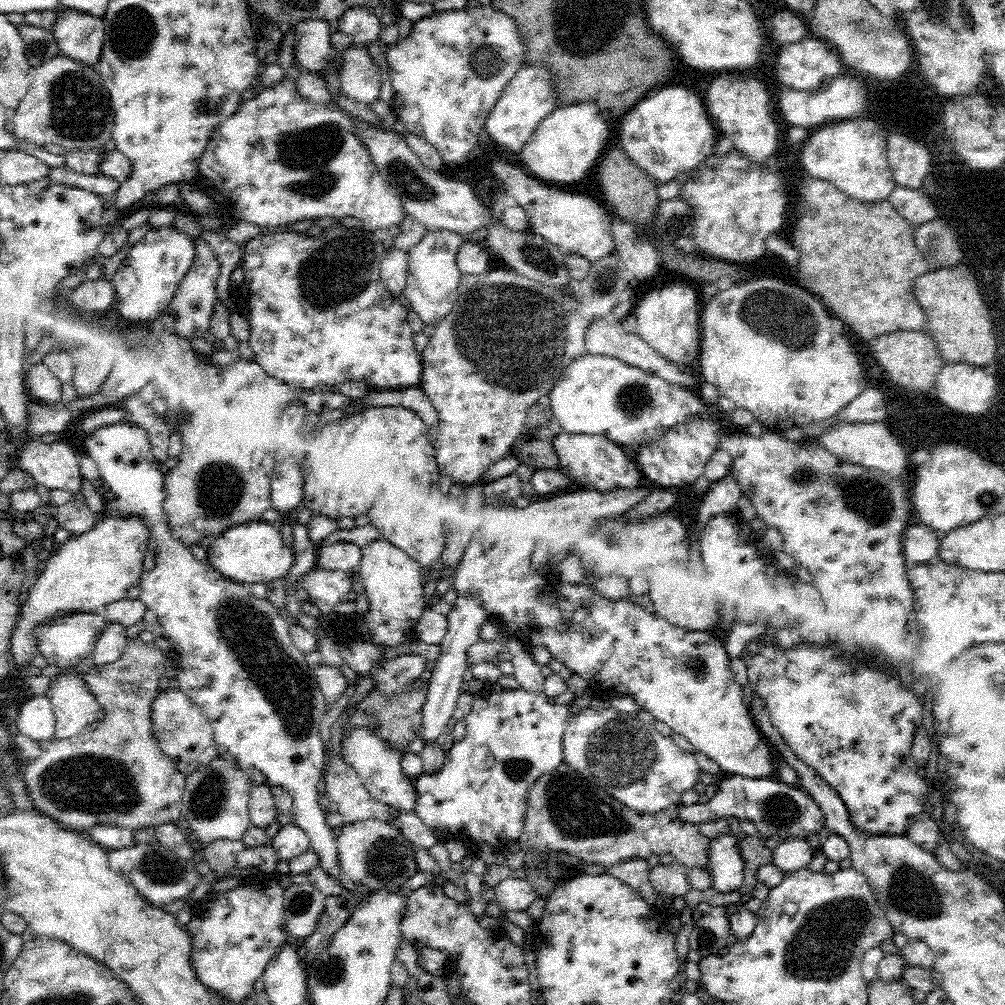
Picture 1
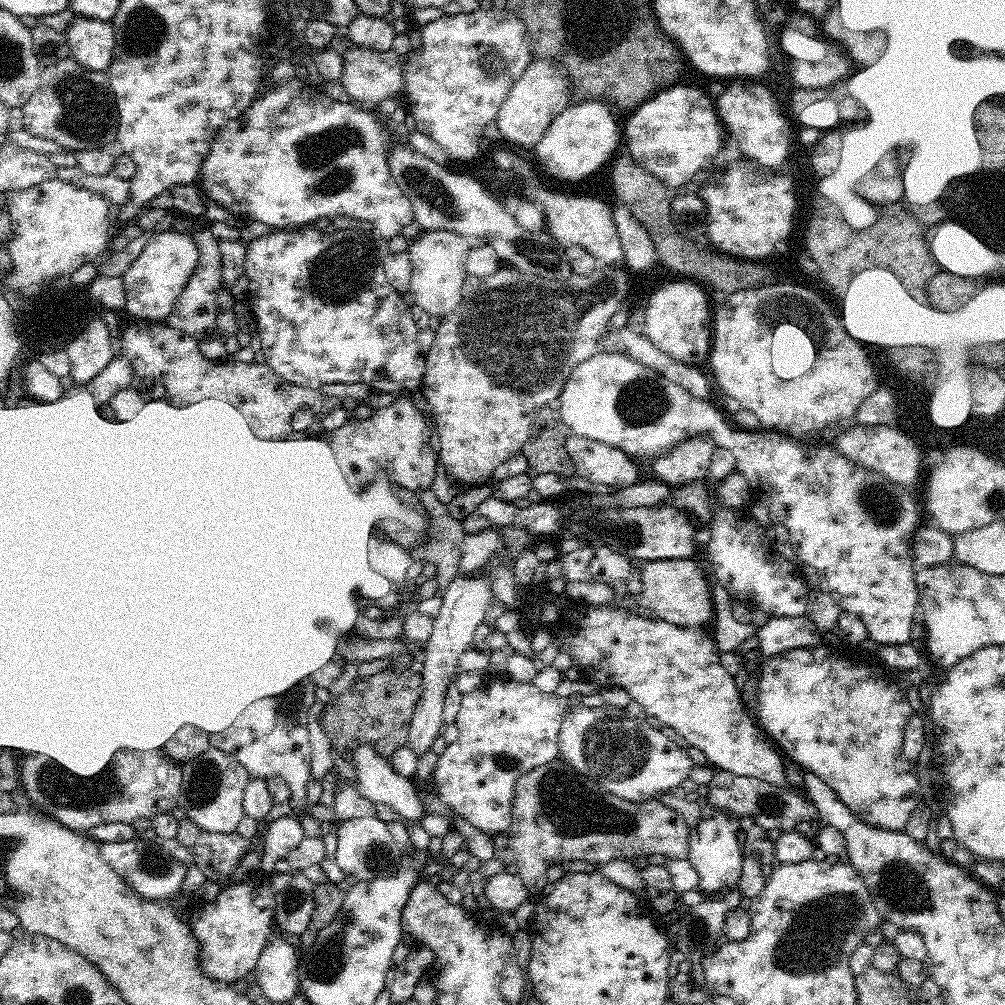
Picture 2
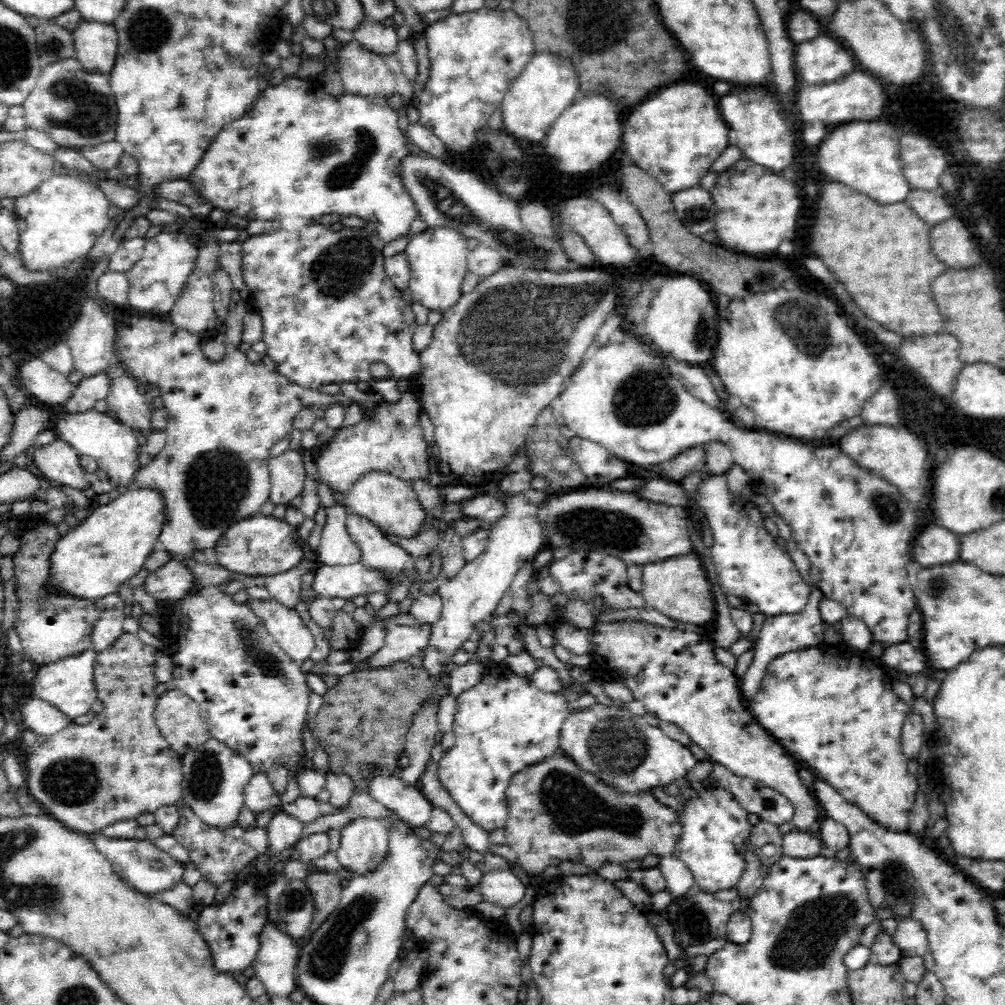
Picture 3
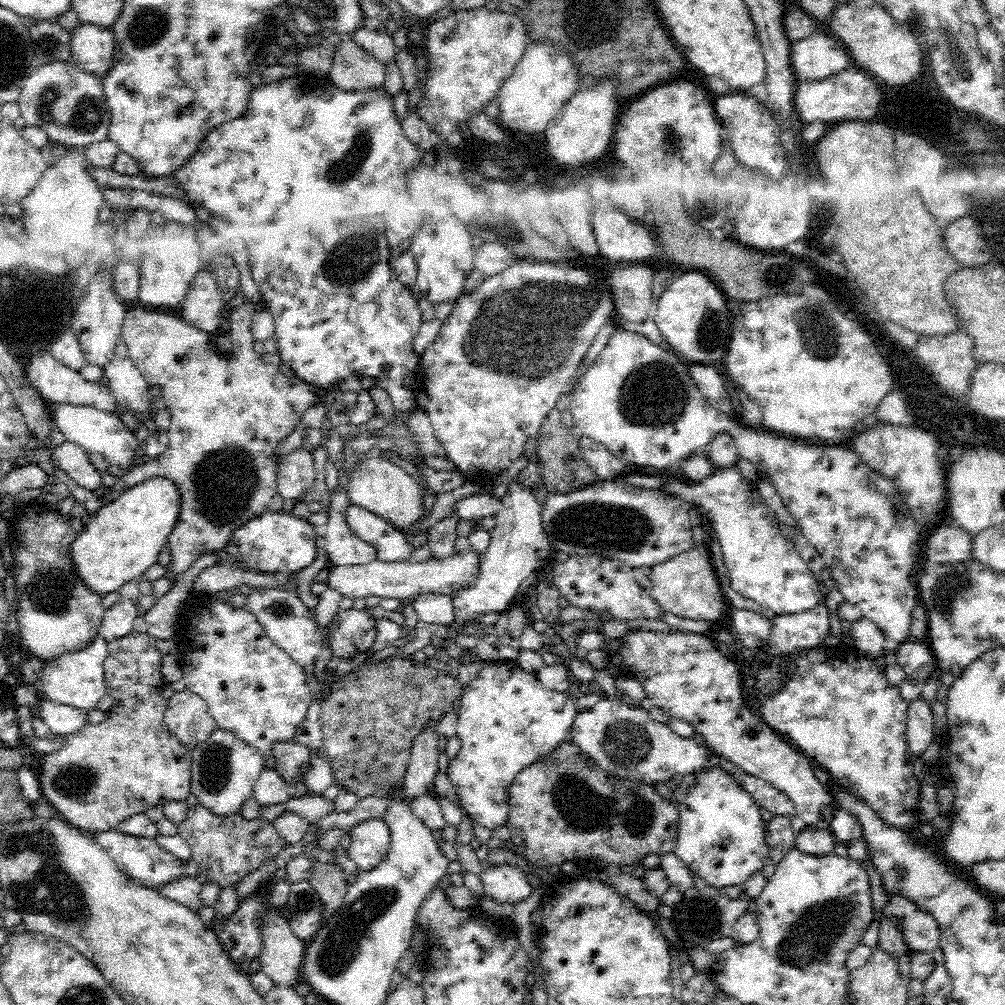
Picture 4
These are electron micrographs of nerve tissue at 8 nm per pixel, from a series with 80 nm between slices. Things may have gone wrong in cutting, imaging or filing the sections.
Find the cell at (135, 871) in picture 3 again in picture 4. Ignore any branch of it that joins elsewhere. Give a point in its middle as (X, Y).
(145, 863)

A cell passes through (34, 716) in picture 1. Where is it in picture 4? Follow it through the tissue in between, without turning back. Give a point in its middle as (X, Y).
(62, 720)

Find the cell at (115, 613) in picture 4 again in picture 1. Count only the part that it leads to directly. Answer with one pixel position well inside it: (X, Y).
(109, 649)

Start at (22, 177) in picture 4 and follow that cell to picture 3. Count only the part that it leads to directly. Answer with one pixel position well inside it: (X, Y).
(19, 171)

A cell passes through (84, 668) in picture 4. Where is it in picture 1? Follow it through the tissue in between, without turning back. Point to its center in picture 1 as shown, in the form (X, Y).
(74, 706)

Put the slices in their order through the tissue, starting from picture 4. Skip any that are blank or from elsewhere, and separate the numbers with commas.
4, 3, 2, 1

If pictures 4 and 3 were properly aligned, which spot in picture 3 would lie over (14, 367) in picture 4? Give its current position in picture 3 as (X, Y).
(7, 367)

